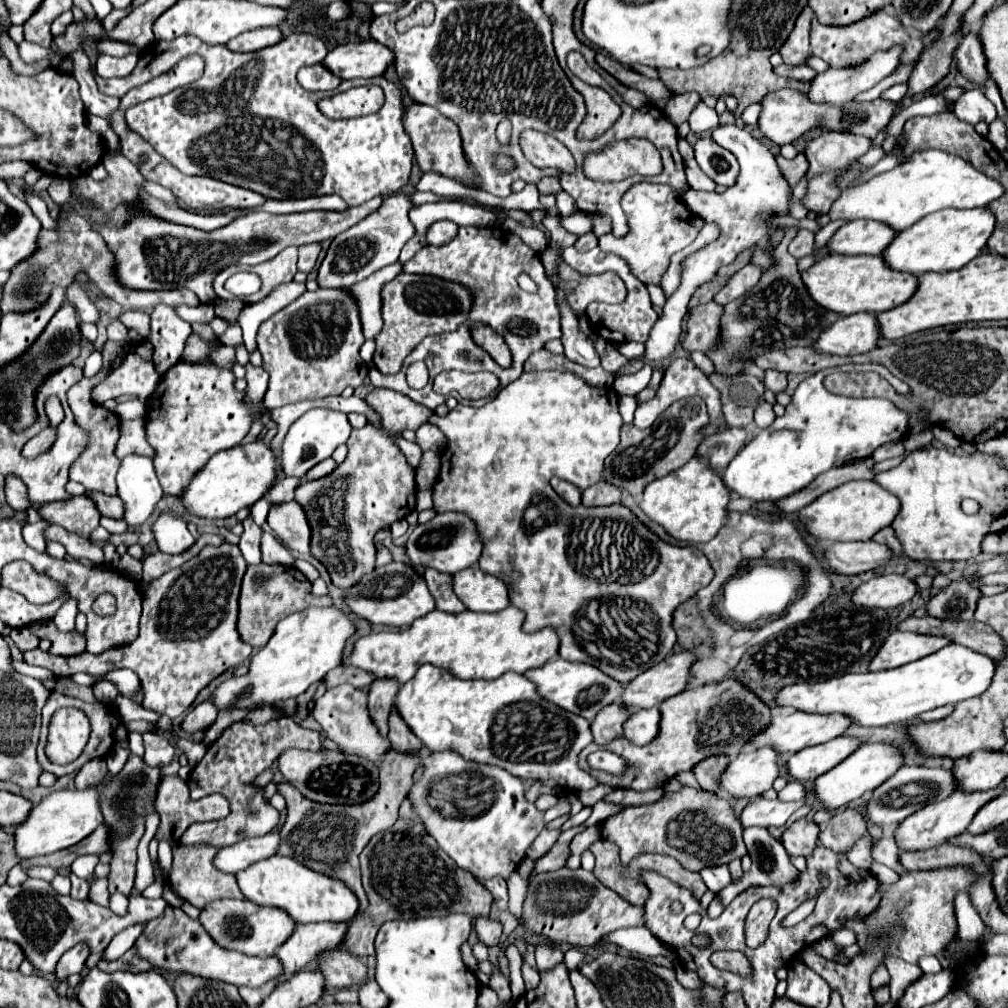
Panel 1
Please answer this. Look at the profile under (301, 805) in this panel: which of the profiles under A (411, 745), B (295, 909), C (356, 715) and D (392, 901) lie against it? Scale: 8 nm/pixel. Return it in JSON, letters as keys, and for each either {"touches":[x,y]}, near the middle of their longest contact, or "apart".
{"A":{"touches":[407,751]},"B":{"touches":[324,874]},"C":{"touches":[384,756]},"D":{"touches":[362,851]}}

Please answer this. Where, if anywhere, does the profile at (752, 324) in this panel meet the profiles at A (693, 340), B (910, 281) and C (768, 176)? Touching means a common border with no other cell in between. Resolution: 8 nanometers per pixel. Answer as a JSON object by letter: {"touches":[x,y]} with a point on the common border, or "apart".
{"A":{"touches":[718,331]},"B":{"touches":[816,301]},"C":{"touches":[775,261]}}

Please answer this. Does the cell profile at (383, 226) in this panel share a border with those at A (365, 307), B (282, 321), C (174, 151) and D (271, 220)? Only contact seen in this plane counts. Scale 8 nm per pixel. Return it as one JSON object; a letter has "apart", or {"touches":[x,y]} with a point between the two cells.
{"A":{"touches":[370,275]},"B":{"touches":[331,288]},"C":{"touches":[395,192]},"D":{"touches":[360,221]}}

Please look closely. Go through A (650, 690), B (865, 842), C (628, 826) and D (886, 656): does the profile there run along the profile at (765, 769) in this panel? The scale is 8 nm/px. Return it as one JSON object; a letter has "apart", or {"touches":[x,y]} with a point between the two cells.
{"A":"apart","B":"apart","C":{"touches":[720,785]},"D":"apart"}

